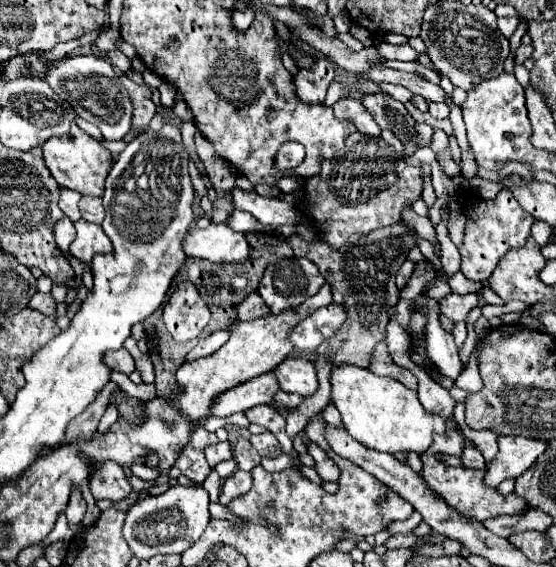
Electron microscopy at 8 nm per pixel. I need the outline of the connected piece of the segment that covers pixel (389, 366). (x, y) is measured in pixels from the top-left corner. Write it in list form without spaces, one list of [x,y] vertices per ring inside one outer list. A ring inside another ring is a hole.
[[[381,341],[381,343],[375,347],[375,351],[371,353],[371,357],[369,357],[369,371],[377,373],[377,375],[379,375],[379,373],[381,373],[381,375],[389,375],[389,377],[393,377],[393,379],[405,383],[405,379],[403,379],[401,375],[397,375],[397,365],[393,363],[393,357],[391,357],[391,353],[387,351],[387,343],[385,343],[385,341]]]

